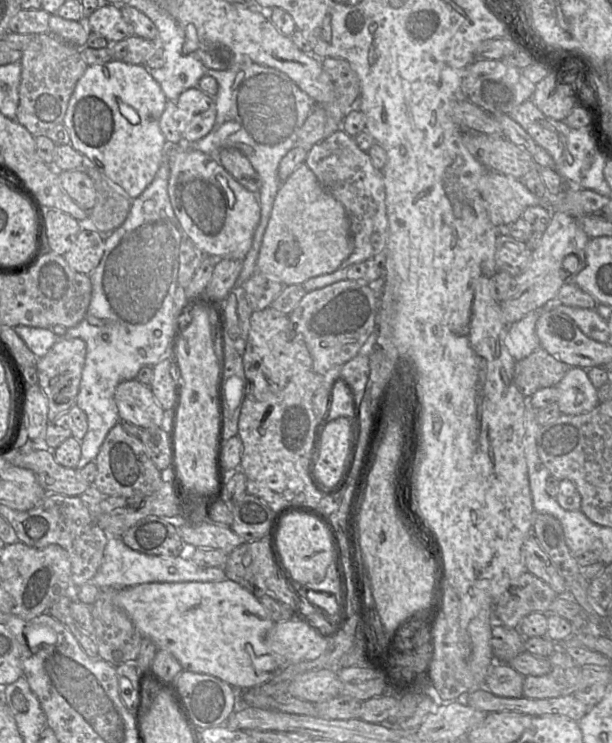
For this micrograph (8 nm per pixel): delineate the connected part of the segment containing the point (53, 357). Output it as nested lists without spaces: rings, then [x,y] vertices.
[[[60,338],[41,358],[36,369],[38,385],[44,392],[48,403],[48,422],[54,421],[60,414],[68,412],[75,404],[79,391],[82,370],[86,357],[86,343],[81,338]]]

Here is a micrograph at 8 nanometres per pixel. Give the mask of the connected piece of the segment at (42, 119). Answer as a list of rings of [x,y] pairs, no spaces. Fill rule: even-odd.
[[[41,33],[34,35],[22,51],[19,104],[15,120],[33,136],[45,135],[49,129],[63,124],[71,95],[88,67],[81,49],[51,33]]]

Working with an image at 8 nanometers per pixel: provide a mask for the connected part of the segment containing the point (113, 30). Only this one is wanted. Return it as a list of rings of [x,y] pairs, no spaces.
[[[102,3],[85,21],[89,31],[101,35],[110,44],[133,36],[133,27],[124,19],[120,7]]]

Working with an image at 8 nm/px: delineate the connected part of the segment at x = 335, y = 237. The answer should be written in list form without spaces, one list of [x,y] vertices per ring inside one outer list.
[[[305,164],[280,186],[260,247],[257,271],[285,286],[330,274],[351,255],[354,241],[344,206],[318,181]]]

